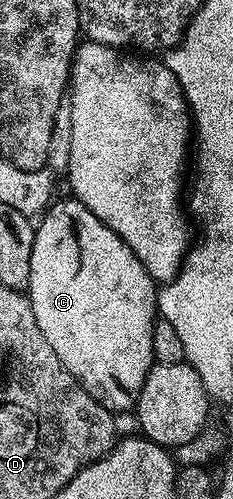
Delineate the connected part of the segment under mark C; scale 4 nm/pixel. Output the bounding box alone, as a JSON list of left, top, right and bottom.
[27,199,158,412]

